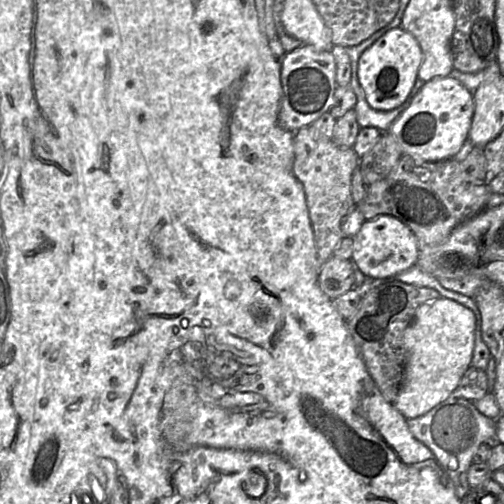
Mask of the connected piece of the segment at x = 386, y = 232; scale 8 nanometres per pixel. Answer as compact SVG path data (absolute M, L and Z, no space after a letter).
M384 214L365 220L353 239L352 261L366 277L394 278L417 263L419 244L414 233L392 215Z

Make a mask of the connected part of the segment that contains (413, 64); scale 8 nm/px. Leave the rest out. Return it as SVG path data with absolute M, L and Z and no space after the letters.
M400 26L393 28L369 46L358 60L358 80L368 104L376 110L388 111L402 105L416 80L423 53L416 38Z

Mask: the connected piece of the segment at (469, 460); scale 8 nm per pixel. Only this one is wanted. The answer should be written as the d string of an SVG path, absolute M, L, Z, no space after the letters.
M458 389L428 413L408 419L407 425L414 437L434 453L453 482L455 493L459 499L464 498L472 491L468 480L468 471L474 463L473 456L479 446L487 442L493 448L501 443L496 440L497 420L482 414L475 403L465 398Z

